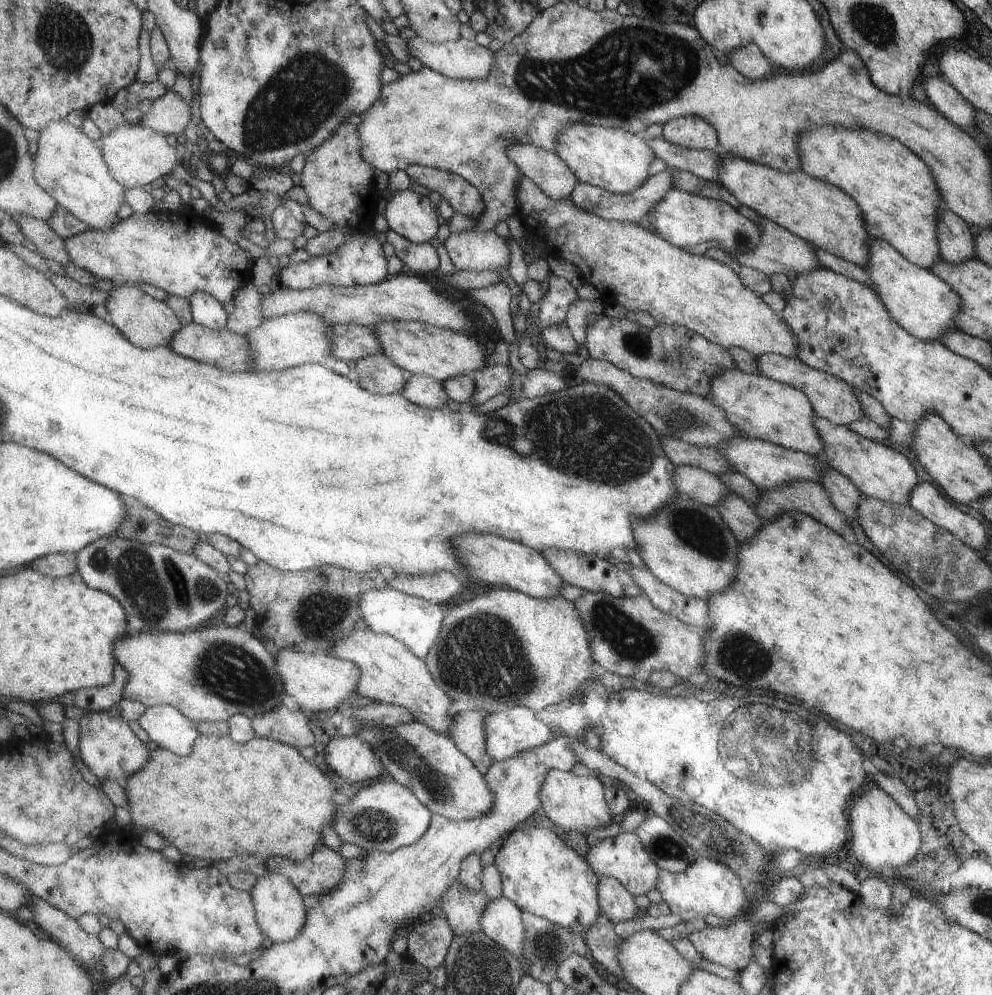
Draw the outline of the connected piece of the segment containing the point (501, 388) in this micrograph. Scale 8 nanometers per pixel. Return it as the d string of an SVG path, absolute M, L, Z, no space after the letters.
M500 363L485 365L471 374L476 384L476 391L470 400L470 406L474 408L485 404L495 394L510 394L509 382L511 382L511 367Z

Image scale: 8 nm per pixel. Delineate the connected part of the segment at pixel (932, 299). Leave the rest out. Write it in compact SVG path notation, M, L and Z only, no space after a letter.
M869 236L866 243L868 253L863 270L870 278L872 289L897 323L909 334L926 341L938 340L947 329L954 328L952 318L960 309L960 298L948 283L925 267L910 263L883 239Z

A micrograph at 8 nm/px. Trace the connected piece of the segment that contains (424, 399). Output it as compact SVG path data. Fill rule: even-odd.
M412 373L402 392L411 402L430 409L445 408L449 394L441 381L429 375Z

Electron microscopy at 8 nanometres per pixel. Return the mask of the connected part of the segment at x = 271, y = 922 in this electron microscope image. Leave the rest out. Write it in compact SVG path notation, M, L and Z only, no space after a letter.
M269 873L259 876L251 892L256 908L256 917L264 935L273 943L282 943L293 940L300 935L306 925L308 910L305 896L293 884L290 878L281 873Z

